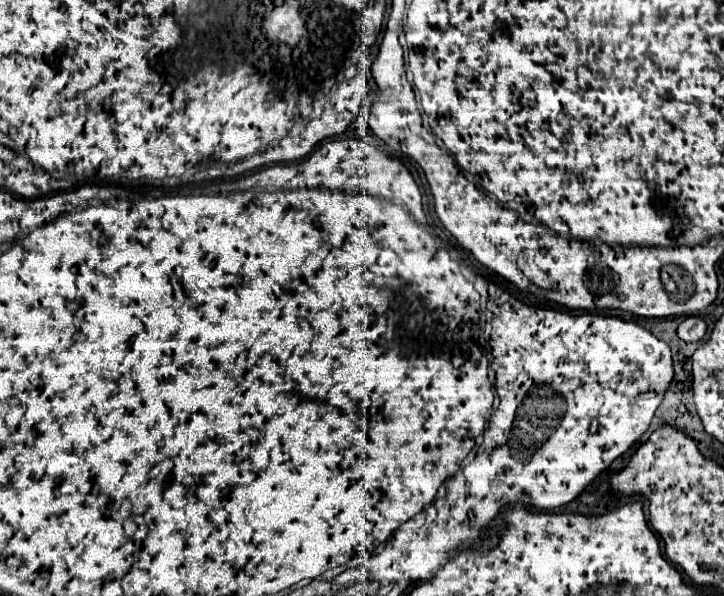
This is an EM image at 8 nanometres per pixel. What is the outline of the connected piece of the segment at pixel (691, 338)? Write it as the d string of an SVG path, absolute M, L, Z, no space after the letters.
M695 316L685 318L679 324L679 328L677 328L679 338L685 340L685 342L699 342L699 340L703 340L705 332L707 332L707 324L701 318L695 318Z

